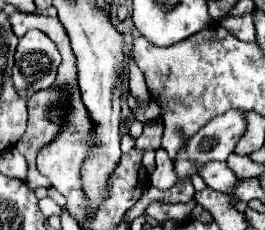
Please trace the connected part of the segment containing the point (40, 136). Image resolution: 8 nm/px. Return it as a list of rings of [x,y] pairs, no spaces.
[[[54,88],[40,90],[28,100],[28,128],[16,148],[28,160],[26,184],[34,190],[38,186],[50,186],[50,182],[36,168],[36,154],[42,146],[50,144],[58,132],[58,124],[64,120],[64,96]]]

